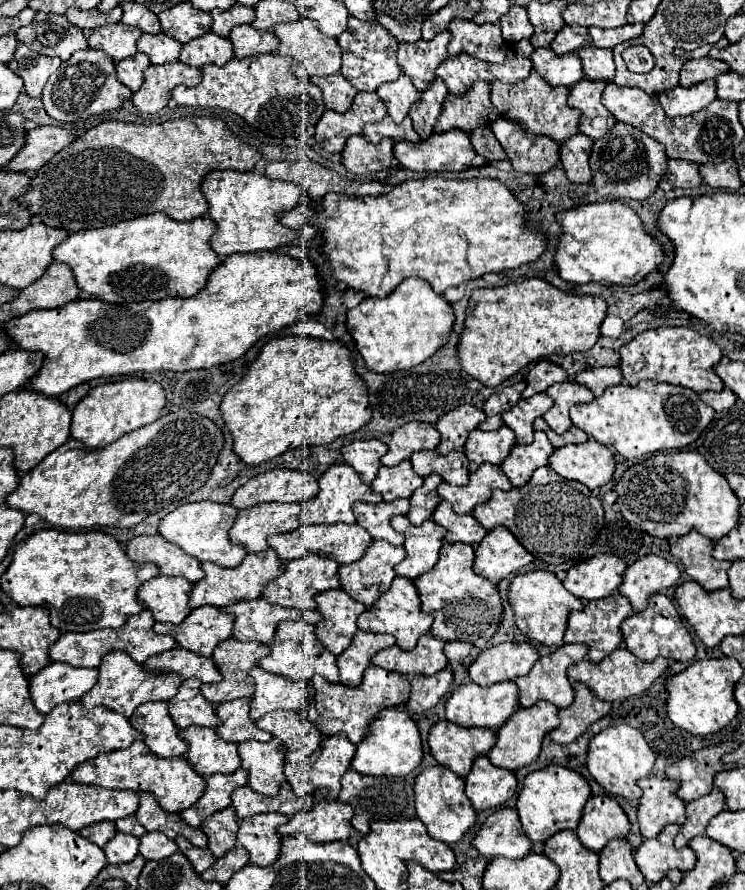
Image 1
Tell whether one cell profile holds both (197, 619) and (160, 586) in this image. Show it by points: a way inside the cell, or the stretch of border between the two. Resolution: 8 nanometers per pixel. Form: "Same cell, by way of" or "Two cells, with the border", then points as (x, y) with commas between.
Two cells, with the border (156, 622), (167, 622), (178, 625), (179, 623), (182, 623), (185, 620), (185, 617), (187, 617), (187, 615), (191, 613), (192, 609)

